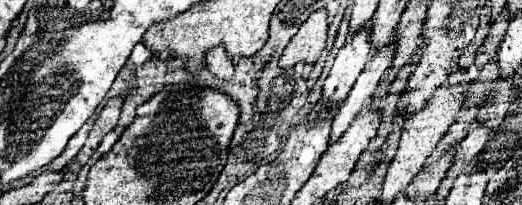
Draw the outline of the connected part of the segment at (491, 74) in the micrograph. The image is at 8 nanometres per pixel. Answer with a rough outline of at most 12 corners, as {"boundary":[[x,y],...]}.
{"boundary":[[498,56],[480,71],[478,80],[492,81],[500,77]]}

